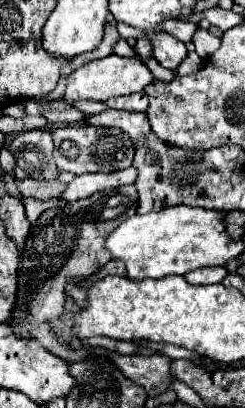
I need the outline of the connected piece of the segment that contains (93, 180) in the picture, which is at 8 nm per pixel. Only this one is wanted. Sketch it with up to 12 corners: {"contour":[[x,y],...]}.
{"contour":[[137,170],[75,176],[59,200],[75,202],[105,188],[133,184]]}

